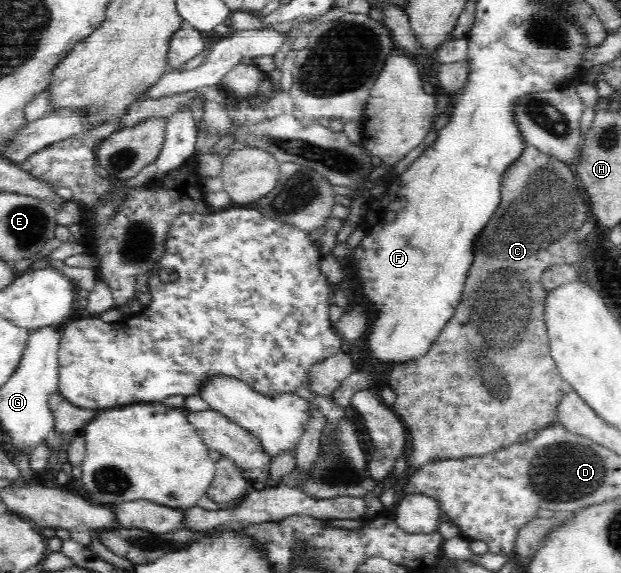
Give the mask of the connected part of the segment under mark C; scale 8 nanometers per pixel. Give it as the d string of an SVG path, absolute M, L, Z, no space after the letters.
M527 143L503 174L499 208L476 239L476 257L453 317L423 358L409 366L393 367L385 381L397 396L391 409L410 433L411 451L406 460L413 467L420 468L438 457L485 455L515 443L523 433L556 421L560 401L572 387L559 375L550 354L545 321L547 291L539 279L548 267L575 265L581 257L581 247L577 251L573 235L590 217L579 187L571 167Z

